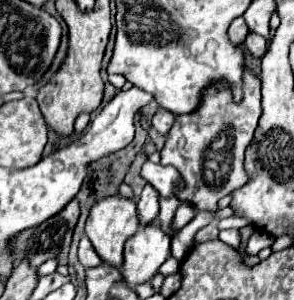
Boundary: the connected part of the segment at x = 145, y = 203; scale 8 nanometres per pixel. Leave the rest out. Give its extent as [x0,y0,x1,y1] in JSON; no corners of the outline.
[138,183,160,225]

